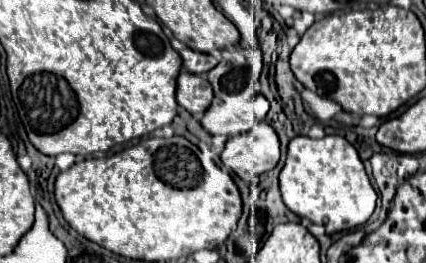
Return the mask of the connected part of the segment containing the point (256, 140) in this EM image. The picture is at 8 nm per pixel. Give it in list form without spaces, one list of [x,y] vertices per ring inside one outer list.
[[[261,121],[251,131],[229,137],[221,153],[221,161],[243,181],[251,181],[277,165],[279,135],[269,123]]]

